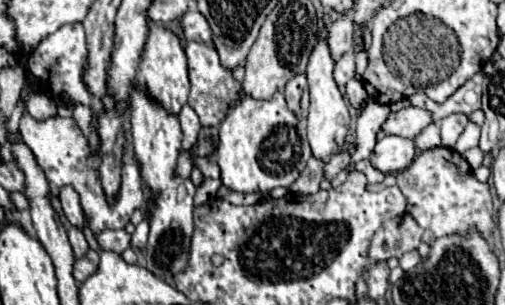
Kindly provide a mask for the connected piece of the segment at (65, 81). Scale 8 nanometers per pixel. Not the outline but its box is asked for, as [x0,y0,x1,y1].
[28,23,90,105]

